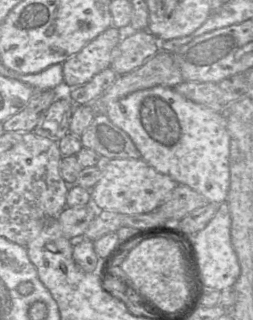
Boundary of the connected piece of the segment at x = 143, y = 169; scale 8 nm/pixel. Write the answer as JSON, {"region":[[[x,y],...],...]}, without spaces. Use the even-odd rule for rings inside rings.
{"region":[[[142,158],[104,160],[101,172],[100,180],[90,190],[91,203],[98,211],[109,210],[123,215],[150,213],[168,198],[177,185]]]}

